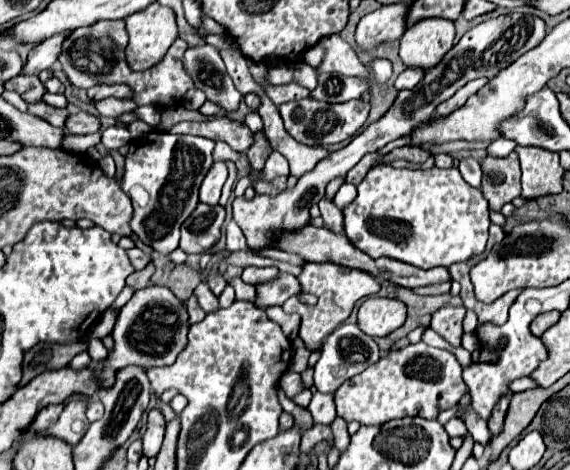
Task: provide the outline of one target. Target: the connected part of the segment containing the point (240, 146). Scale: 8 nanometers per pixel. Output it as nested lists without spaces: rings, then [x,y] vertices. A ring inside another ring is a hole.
[[[215,116],[205,122],[179,122],[169,132],[173,134],[197,134],[209,140],[223,140],[235,152],[245,154],[253,144],[253,134],[245,124],[229,120],[225,116]]]

